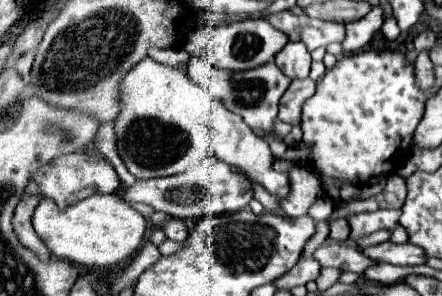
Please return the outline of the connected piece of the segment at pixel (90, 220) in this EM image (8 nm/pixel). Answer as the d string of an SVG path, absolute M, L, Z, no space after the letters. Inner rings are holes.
M96 194L60 210L52 200L40 200L34 210L32 226L52 256L88 268L110 268L130 260L142 246L146 220L118 194Z

